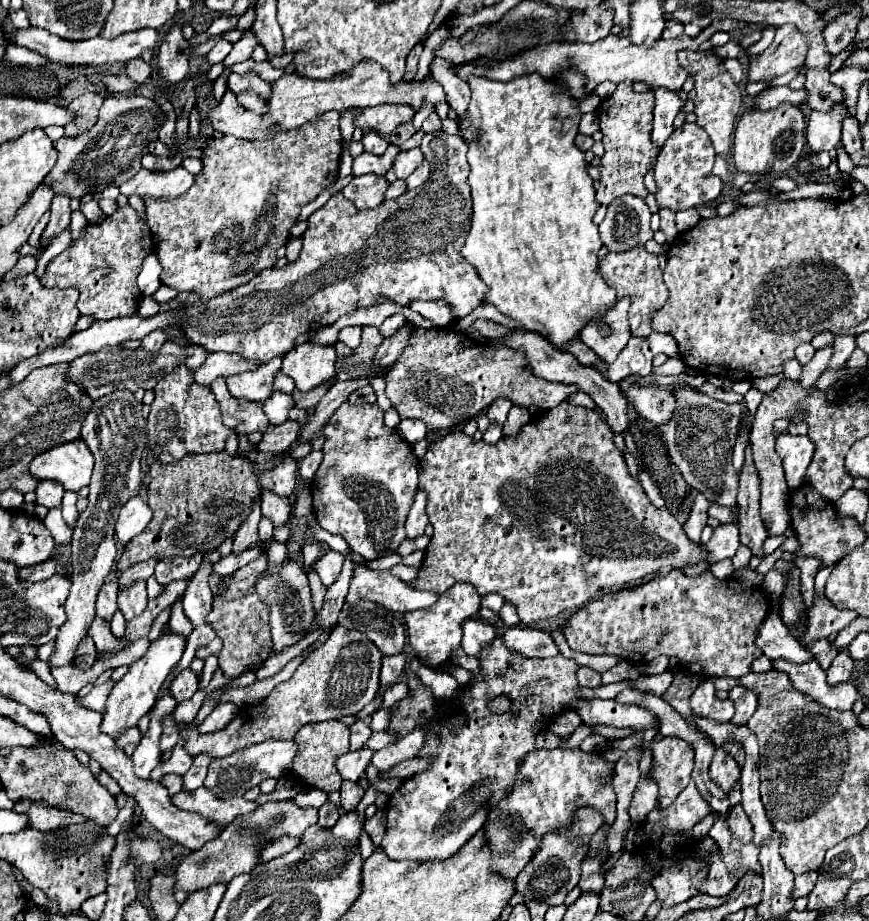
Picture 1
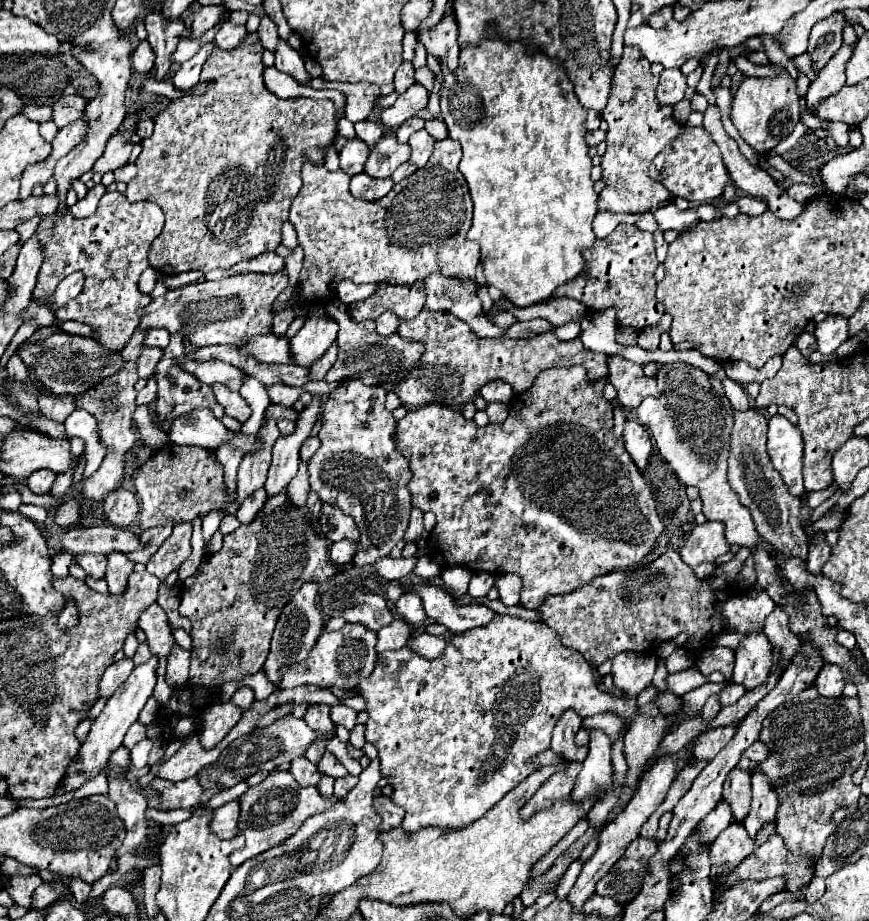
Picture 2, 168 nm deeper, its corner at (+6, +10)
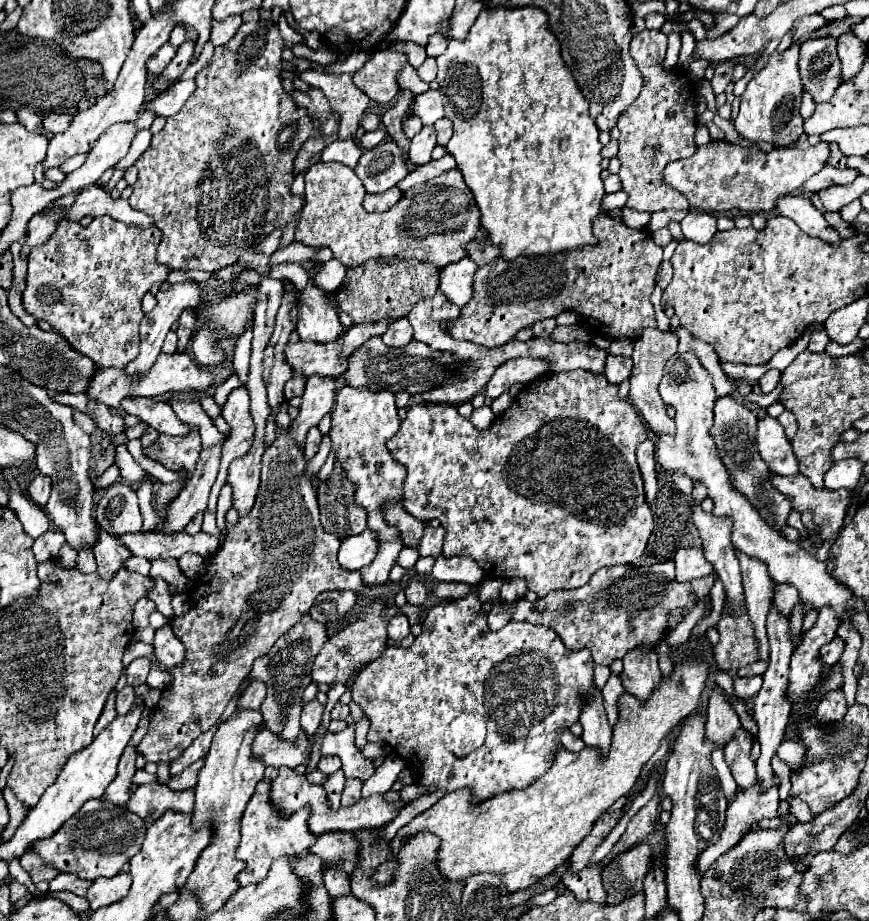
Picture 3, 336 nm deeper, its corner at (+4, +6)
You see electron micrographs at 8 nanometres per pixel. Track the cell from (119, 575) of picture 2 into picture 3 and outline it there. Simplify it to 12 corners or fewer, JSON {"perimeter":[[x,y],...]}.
{"perimeter":[[98,528],[94,556],[98,574],[112,578],[132,554]]}

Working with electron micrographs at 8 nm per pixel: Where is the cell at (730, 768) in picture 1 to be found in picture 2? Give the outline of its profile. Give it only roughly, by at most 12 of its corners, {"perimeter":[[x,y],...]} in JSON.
{"perimeter":[[722,726],[694,740],[694,758],[710,762],[736,734]]}

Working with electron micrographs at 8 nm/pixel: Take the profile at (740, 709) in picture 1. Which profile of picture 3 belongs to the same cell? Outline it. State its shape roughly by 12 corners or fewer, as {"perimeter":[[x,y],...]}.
{"perimeter":[[736,550],[758,662],[768,662],[766,616],[774,582],[764,562]]}

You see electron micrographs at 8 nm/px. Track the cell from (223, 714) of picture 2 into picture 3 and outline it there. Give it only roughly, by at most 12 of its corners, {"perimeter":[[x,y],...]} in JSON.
{"perimeter":[[252,680],[238,700],[238,710],[260,710],[266,686]]}

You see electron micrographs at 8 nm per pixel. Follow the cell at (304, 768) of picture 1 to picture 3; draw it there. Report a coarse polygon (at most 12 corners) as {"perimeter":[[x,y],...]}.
{"perimeter":[[318,700],[302,708],[304,732],[314,734],[322,724],[324,706]]}

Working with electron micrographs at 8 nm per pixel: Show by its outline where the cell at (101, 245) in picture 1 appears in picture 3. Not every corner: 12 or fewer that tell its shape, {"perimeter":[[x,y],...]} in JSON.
{"perimeter":[[60,222],[26,312],[100,368],[138,354],[162,230]]}

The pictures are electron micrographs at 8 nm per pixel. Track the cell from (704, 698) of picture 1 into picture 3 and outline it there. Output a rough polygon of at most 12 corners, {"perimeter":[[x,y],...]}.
{"perimeter":[[762,676],[736,678],[734,694],[748,702],[758,694]]}

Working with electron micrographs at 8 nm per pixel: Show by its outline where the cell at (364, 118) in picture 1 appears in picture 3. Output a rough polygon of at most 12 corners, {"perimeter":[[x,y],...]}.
{"perimeter":[[438,90],[418,94],[412,114],[424,126],[444,116]]}

